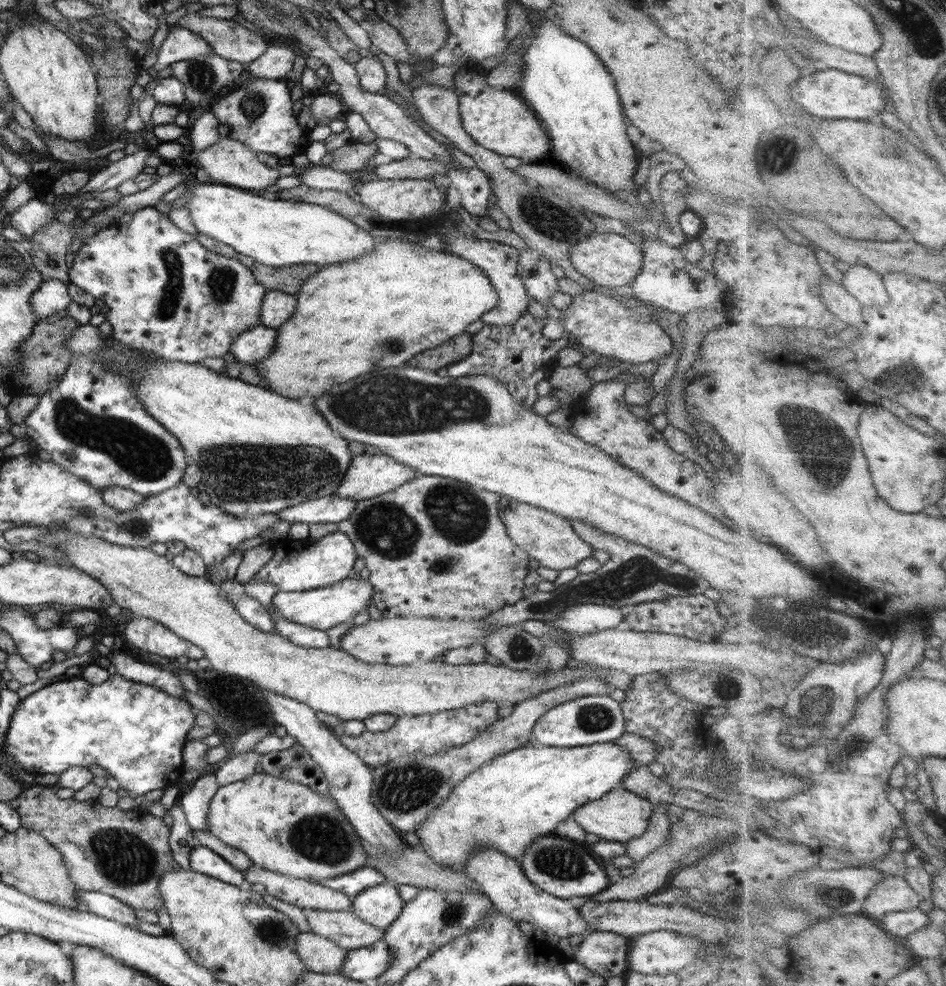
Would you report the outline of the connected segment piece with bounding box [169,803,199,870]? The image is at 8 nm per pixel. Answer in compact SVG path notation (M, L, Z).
M178 803L170 809L170 814L173 816L173 824L169 834L169 847L173 859L180 869L191 870L189 856L199 842L194 838L192 828L185 818L185 812Z

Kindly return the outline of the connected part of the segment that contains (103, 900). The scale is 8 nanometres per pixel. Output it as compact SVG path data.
M80 889L76 891L76 898L79 900L80 911L91 912L102 918L107 918L138 930L136 921L138 918L134 913L134 908L120 902L117 898Z

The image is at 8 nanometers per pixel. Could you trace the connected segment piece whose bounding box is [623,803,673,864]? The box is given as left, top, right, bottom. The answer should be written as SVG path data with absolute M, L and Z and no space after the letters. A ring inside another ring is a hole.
M658 803L653 809L653 815L649 818L646 832L628 843L623 843L627 848L627 854L635 864L642 862L649 854L669 841L672 819L667 815L666 809L660 807Z

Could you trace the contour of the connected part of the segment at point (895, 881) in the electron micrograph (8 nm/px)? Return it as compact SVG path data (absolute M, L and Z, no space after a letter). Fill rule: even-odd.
M889 874L869 894L864 914L880 920L893 912L918 909L922 899L906 877Z

